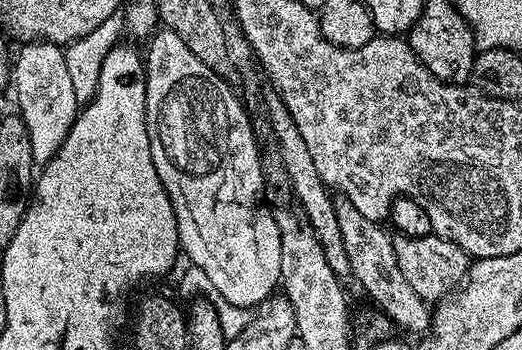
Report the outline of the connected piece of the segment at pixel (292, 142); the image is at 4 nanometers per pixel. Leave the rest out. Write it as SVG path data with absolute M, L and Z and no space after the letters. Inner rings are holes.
M274 87L268 88L268 93L263 97L263 105L267 108L267 121L271 124L276 139L279 140L277 156L282 161L287 177L291 181L294 200L297 205L299 201L298 208L302 216L317 235L317 243L321 243L321 251L325 251L325 259L329 267L341 279L346 278L351 268L349 267L349 255L345 255L345 243L341 239L341 227L337 223L336 198L329 192L321 175L317 175L317 167L313 167L313 157L309 155L309 147L305 147L305 139L301 139L301 133L297 131L282 97Z

